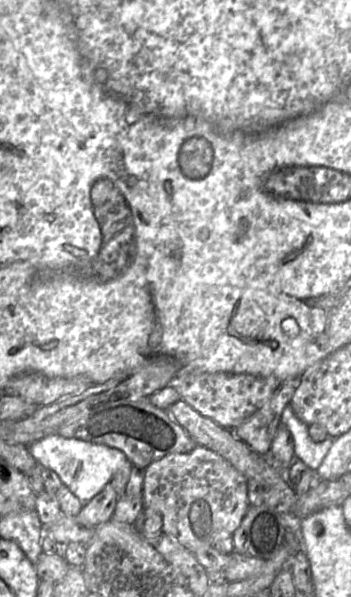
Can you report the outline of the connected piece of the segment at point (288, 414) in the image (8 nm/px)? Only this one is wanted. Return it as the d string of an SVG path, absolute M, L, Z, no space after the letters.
M288 405L282 412L280 423L291 434L295 458L300 459L311 469L316 470L330 450L335 438L328 437L322 442L314 442L308 433L309 426L299 420Z

